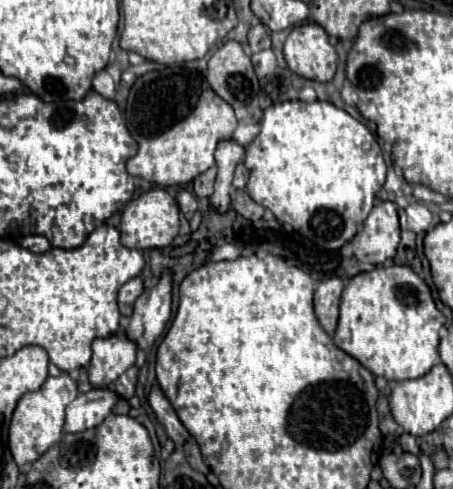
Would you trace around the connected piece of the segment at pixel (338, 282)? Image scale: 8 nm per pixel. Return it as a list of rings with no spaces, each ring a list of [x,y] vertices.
[[[333,276],[333,278],[319,282],[315,296],[313,296],[315,314],[321,322],[321,326],[325,328],[325,332],[331,336],[333,336],[333,332],[337,328],[337,320],[339,320],[339,300],[341,300],[343,286],[345,286],[343,280]]]

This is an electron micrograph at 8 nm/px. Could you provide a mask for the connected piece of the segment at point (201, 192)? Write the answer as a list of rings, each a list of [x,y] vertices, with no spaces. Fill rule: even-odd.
[[[209,168],[207,172],[199,174],[195,180],[193,180],[193,190],[199,198],[209,198],[213,194],[213,182],[215,182],[215,174],[217,174],[217,168]]]

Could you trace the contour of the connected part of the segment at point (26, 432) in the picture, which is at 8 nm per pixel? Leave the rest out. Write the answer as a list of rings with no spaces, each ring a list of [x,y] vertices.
[[[61,374],[57,378],[49,376],[47,382],[37,390],[37,392],[27,392],[21,396],[13,418],[9,426],[9,450],[13,454],[13,460],[17,466],[25,466],[29,462],[35,462],[41,458],[53,444],[61,440],[63,434],[63,418],[65,418],[65,408],[73,398],[77,398],[77,384],[71,380],[69,374]]]

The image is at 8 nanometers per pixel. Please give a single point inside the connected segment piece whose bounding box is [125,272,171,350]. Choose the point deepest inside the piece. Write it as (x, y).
(151, 312)

